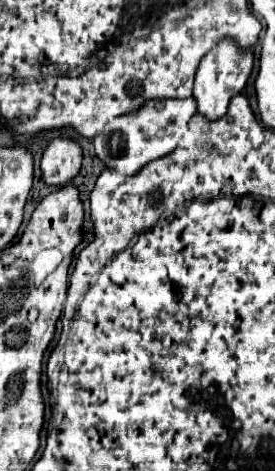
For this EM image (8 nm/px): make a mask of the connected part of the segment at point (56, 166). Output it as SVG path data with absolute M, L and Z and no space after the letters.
M55 137L43 153L41 171L49 185L69 183L81 169L81 147L69 137Z

